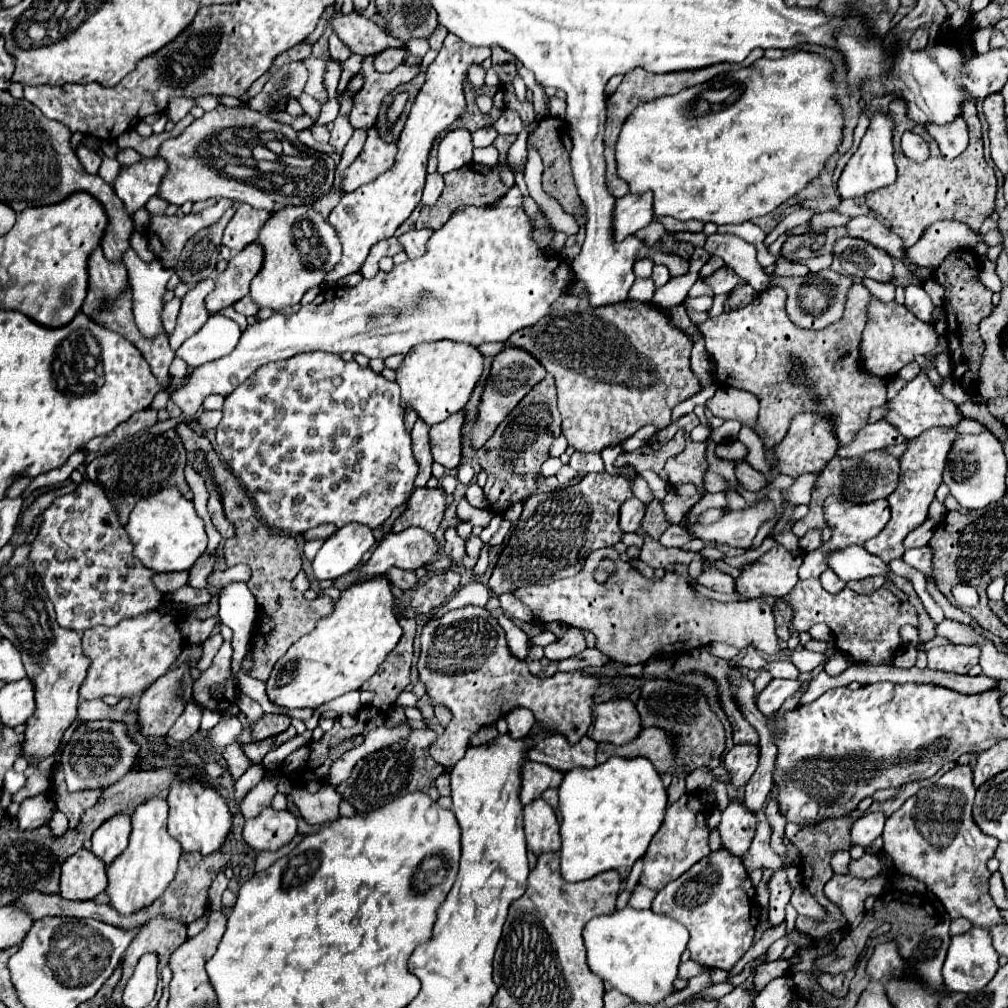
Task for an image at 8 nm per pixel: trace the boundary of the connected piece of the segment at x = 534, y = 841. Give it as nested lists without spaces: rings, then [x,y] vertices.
[[[537,799],[523,809],[525,819],[525,835],[527,835],[527,849],[539,857],[543,853],[559,853],[561,849],[561,833],[559,821],[543,799]]]

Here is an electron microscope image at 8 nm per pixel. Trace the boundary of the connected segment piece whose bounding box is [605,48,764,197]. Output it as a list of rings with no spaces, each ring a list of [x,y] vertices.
[[[760,48],[754,49],[749,56],[741,63],[733,65],[733,63],[721,63],[721,65],[711,65],[709,69],[693,69],[693,71],[685,71],[685,73],[649,73],[641,67],[629,71],[623,79],[623,83],[619,85],[619,89],[607,99],[607,129],[605,129],[605,161],[607,161],[607,185],[609,189],[613,189],[611,193],[615,197],[623,197],[629,193],[629,187],[625,185],[625,181],[621,181],[617,177],[617,161],[615,161],[615,145],[617,145],[617,137],[621,133],[621,127],[623,127],[623,121],[627,121],[627,115],[637,109],[639,103],[647,103],[651,99],[657,99],[661,95],[675,95],[687,87],[693,87],[693,85],[699,85],[699,83],[705,83],[709,81],[713,75],[719,75],[719,73],[725,73],[725,71],[733,71],[741,68],[749,67],[757,59],[763,57],[764,50]]]

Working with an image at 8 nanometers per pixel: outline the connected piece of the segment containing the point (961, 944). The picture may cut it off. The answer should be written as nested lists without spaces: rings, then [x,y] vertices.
[[[973,927],[973,929],[969,929],[969,933],[955,935],[955,937],[951,937],[949,953],[947,953],[947,959],[943,965],[945,985],[949,985],[949,989],[953,989],[953,991],[963,991],[963,993],[981,991],[997,973],[997,969],[999,969],[997,959],[999,959],[999,955],[993,949],[991,933],[987,929]]]

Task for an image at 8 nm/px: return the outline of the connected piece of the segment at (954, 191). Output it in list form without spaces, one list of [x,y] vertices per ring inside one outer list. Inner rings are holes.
[[[895,97],[889,105],[889,113],[895,119],[895,133],[893,133],[893,147],[895,147],[895,163],[899,169],[897,181],[893,185],[881,187],[879,191],[867,193],[867,207],[887,219],[891,223],[891,231],[897,233],[903,239],[905,247],[913,247],[919,237],[927,231],[929,225],[933,225],[935,221],[941,219],[955,219],[965,223],[971,231],[979,231],[983,221],[993,213],[995,209],[995,173],[993,169],[987,165],[985,157],[983,157],[983,139],[981,139],[981,123],[975,111],[975,101],[965,101],[965,105],[961,105],[961,117],[965,119],[967,127],[969,127],[969,145],[967,149],[955,157],[953,161],[945,161],[941,157],[939,145],[937,141],[933,141],[933,137],[929,137],[927,129],[923,125],[915,125],[915,121],[909,121],[907,113],[905,113],[907,105],[905,99]],[[905,131],[915,131],[919,133],[931,147],[931,157],[925,163],[915,163],[911,159],[907,159],[901,151],[901,135]]]

